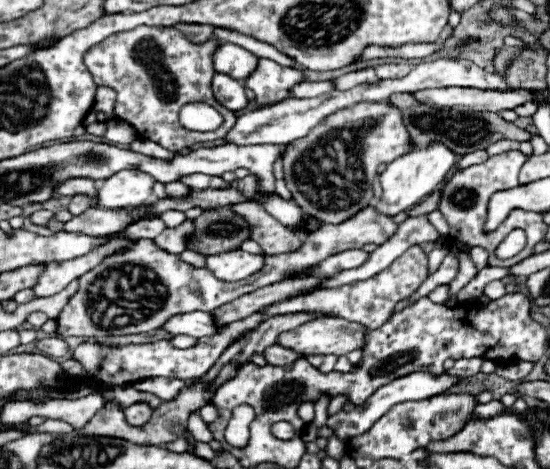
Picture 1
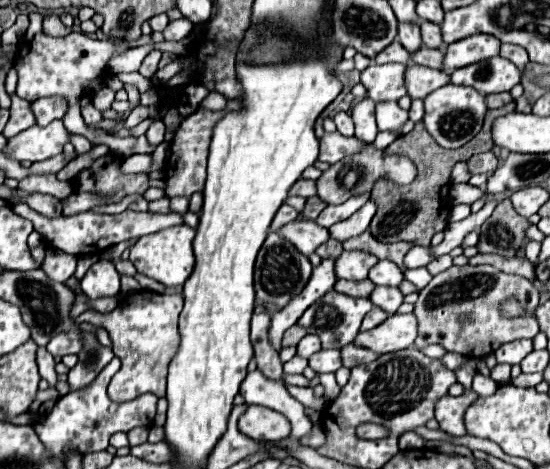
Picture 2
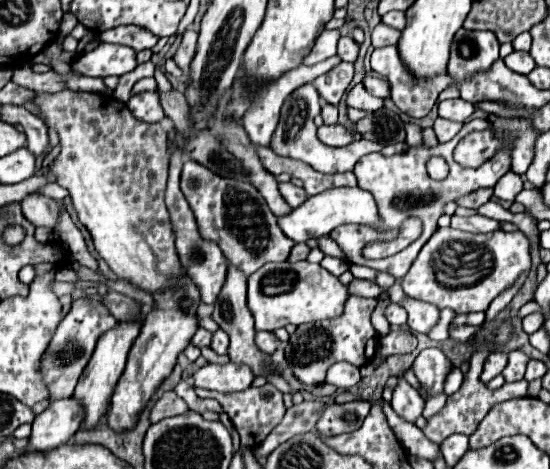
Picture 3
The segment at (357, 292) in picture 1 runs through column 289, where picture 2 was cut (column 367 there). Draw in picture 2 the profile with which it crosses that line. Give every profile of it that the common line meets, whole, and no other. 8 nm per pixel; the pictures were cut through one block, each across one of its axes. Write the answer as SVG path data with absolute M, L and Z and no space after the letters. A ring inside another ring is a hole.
M328 292L326 296L322 296L316 304L312 304L302 318L298 320L298 324L304 324L304 328L308 328L310 334L320 336L324 348L344 348L348 344L352 344L352 340L358 336L362 318L374 308L374 304L364 298L364 300L356 300L352 296L344 296L340 292Z

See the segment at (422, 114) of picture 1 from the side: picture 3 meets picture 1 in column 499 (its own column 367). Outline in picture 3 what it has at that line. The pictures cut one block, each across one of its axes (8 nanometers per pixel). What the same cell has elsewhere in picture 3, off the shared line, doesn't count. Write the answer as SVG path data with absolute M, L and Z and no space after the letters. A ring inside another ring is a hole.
M380 108L380 112L372 112L366 118L358 120L356 134L380 146L390 146L390 144L398 144L406 140L404 122L400 120L396 112L388 108Z

